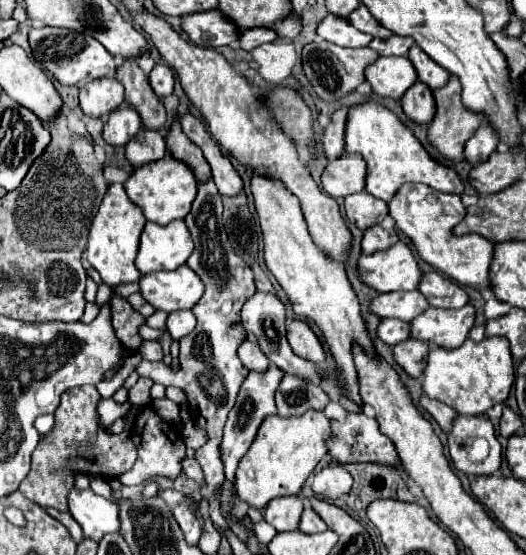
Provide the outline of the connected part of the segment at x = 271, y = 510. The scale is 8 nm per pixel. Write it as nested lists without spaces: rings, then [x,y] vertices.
[[[277,497],[269,501],[263,511],[263,519],[273,525],[279,533],[295,531],[303,511],[303,501],[297,497]]]

